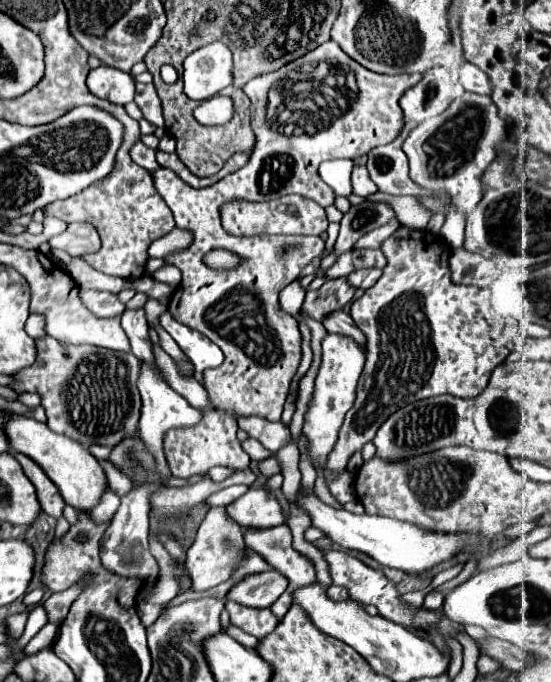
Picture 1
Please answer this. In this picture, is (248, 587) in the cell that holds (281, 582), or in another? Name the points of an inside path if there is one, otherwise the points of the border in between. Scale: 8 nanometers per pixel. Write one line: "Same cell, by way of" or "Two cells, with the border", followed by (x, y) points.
Same cell, by way of (267, 577)

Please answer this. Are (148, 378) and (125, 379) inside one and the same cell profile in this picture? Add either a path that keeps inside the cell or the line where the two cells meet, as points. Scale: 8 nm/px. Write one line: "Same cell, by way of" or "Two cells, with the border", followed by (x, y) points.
Two cells, with the border (137, 434), (138, 419), (141, 411), (141, 395), (139, 389), (137, 388), (136, 381), (138, 380), (138, 371), (140, 371), (140, 361)

